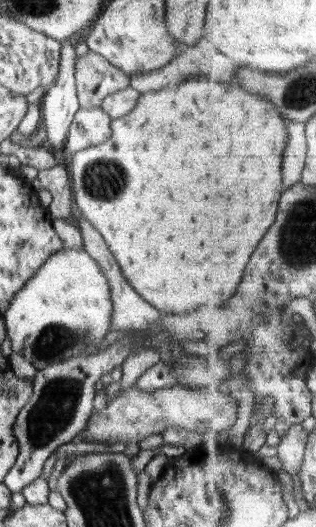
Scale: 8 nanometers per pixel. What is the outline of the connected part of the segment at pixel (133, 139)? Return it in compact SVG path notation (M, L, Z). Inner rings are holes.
M199 79L199 81L183 81L181 85L169 91L143 93L137 99L136 106L127 115L112 121L110 126L112 134L109 139L72 154L69 173L71 173L71 183L73 183L72 190L75 193L75 205L79 207L81 215L101 233L101 237L111 249L129 285L155 309L159 309L162 313L177 311L183 314L199 306L224 305L236 296L244 283L247 265L251 263L255 249L267 237L269 229L277 225L279 209L271 209L271 207L279 207L283 193L289 189L289 185L285 183L283 165L285 165L285 154L291 142L290 123L291 121L277 107L275 101L271 101L267 96L253 95L241 89L237 83Z

